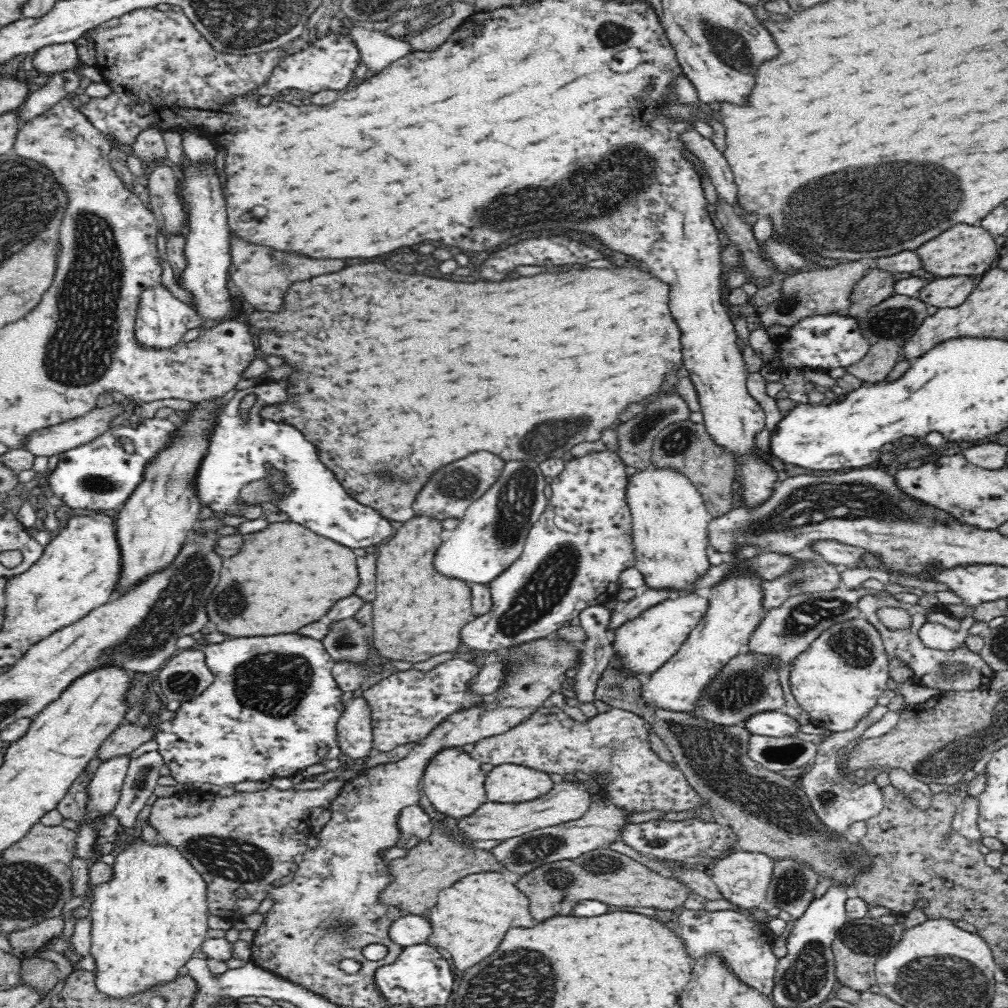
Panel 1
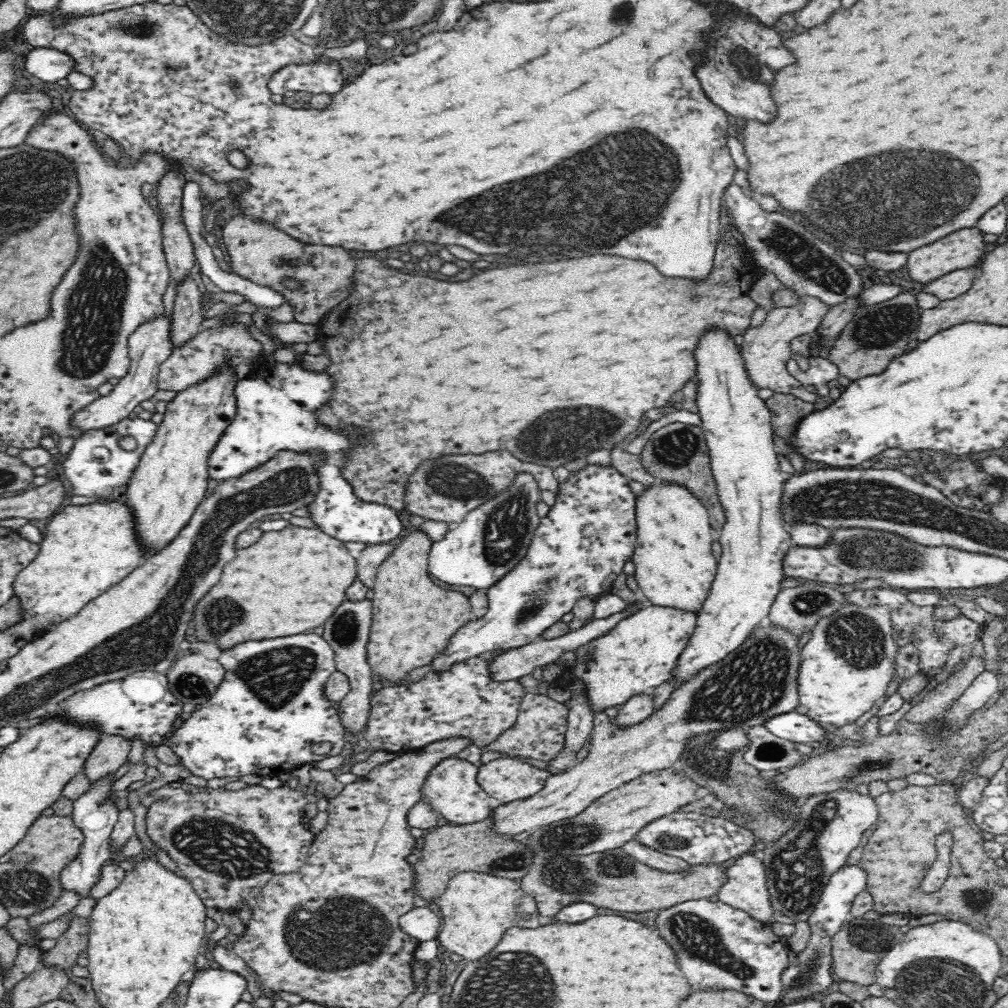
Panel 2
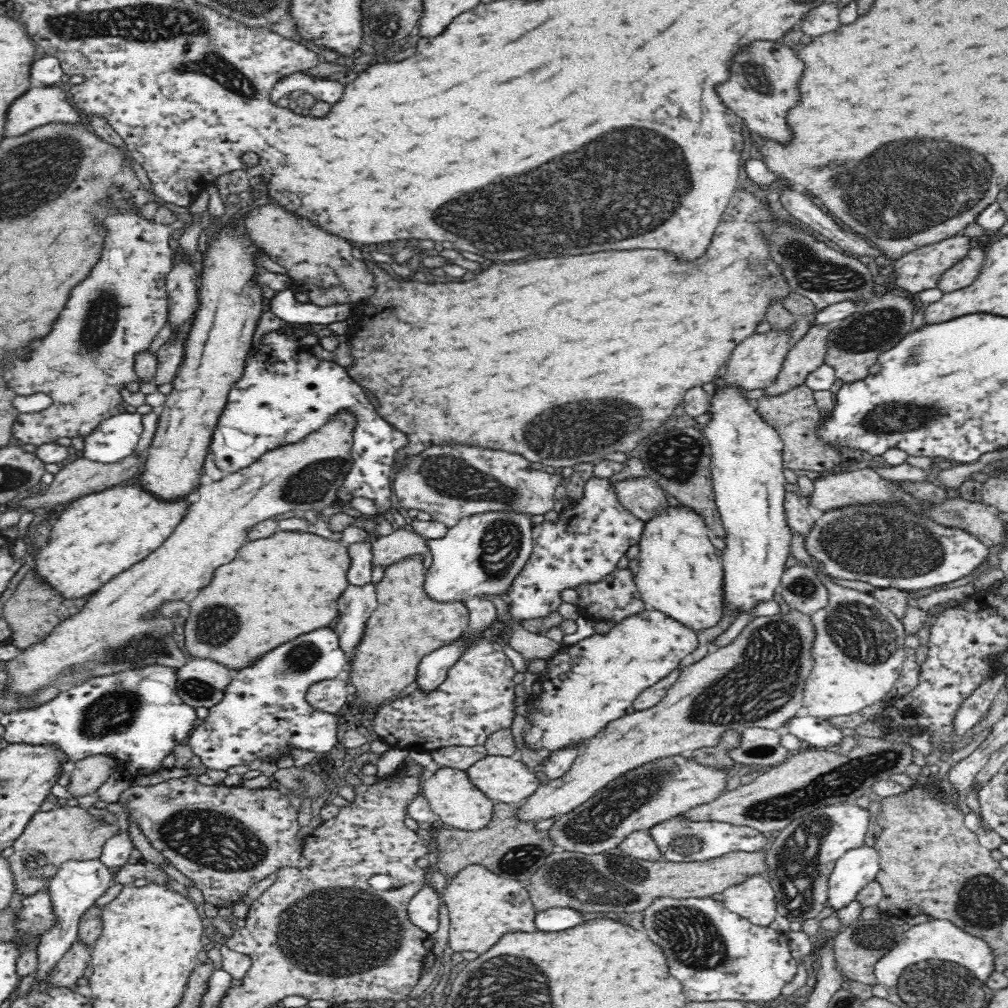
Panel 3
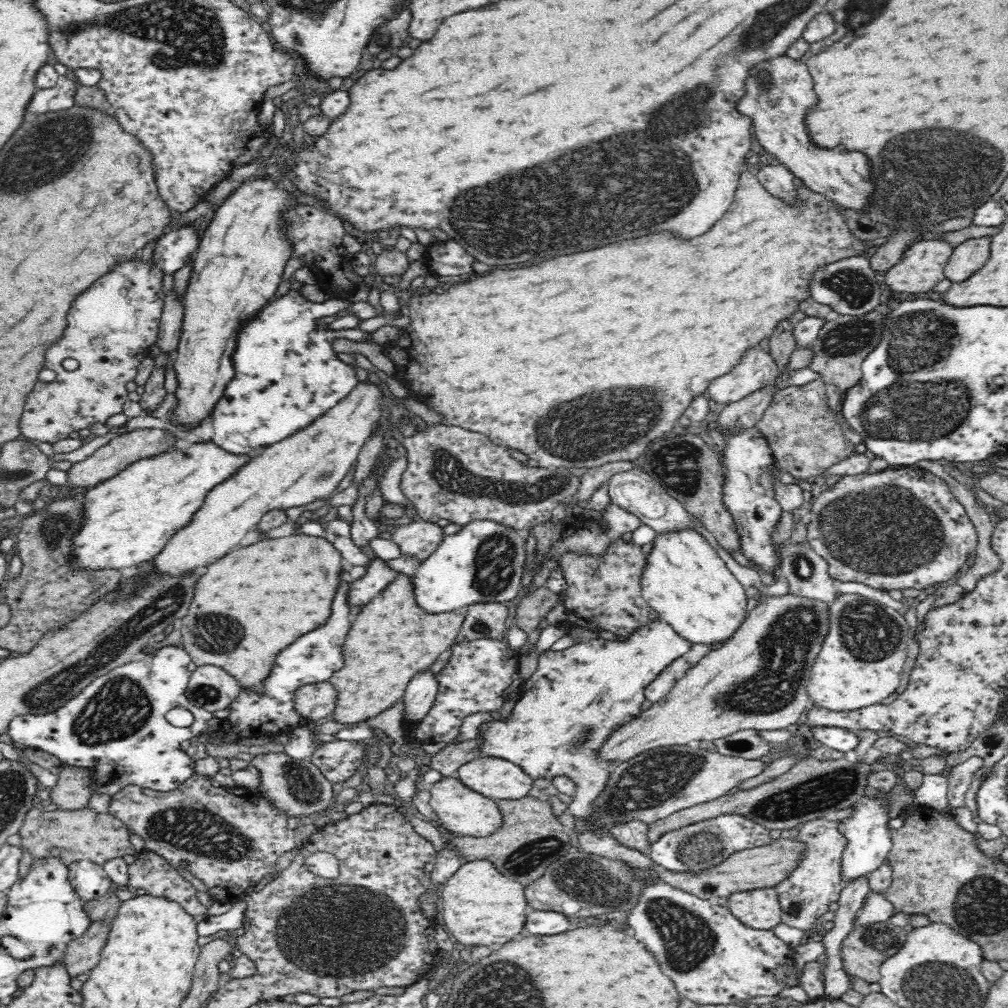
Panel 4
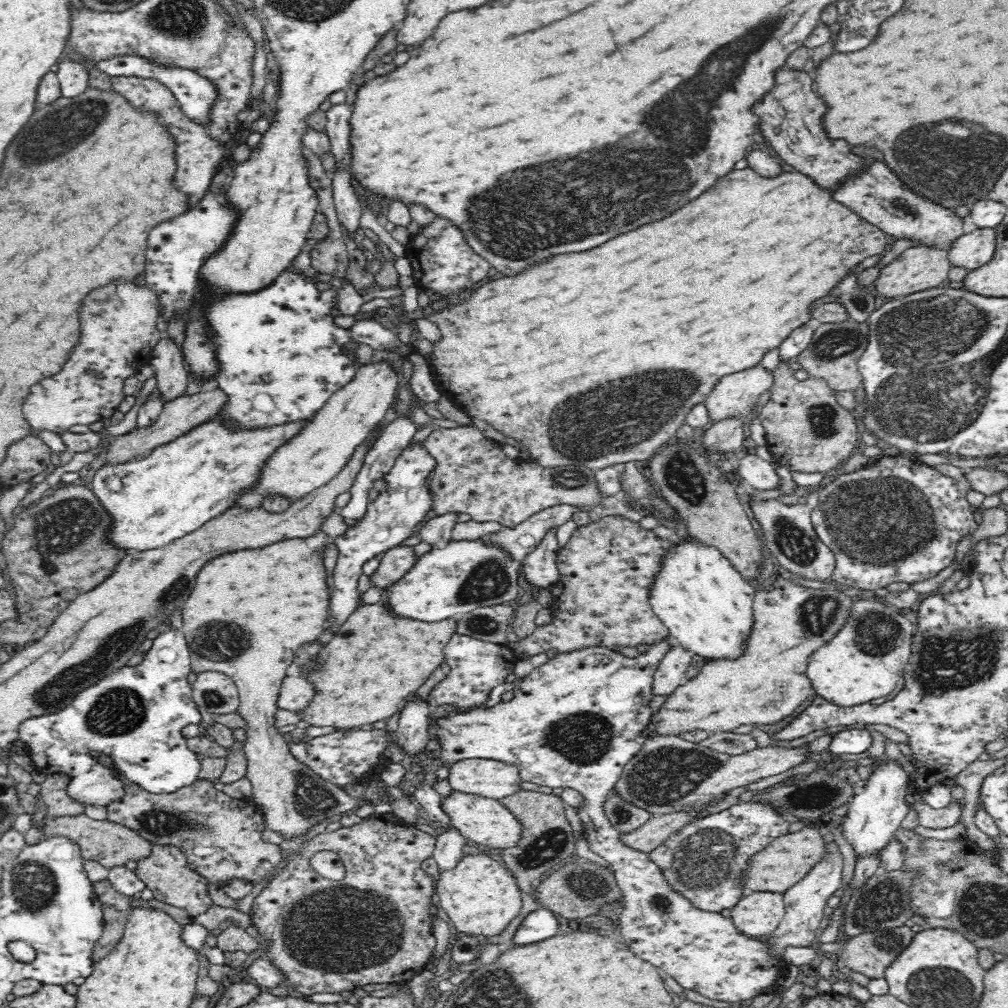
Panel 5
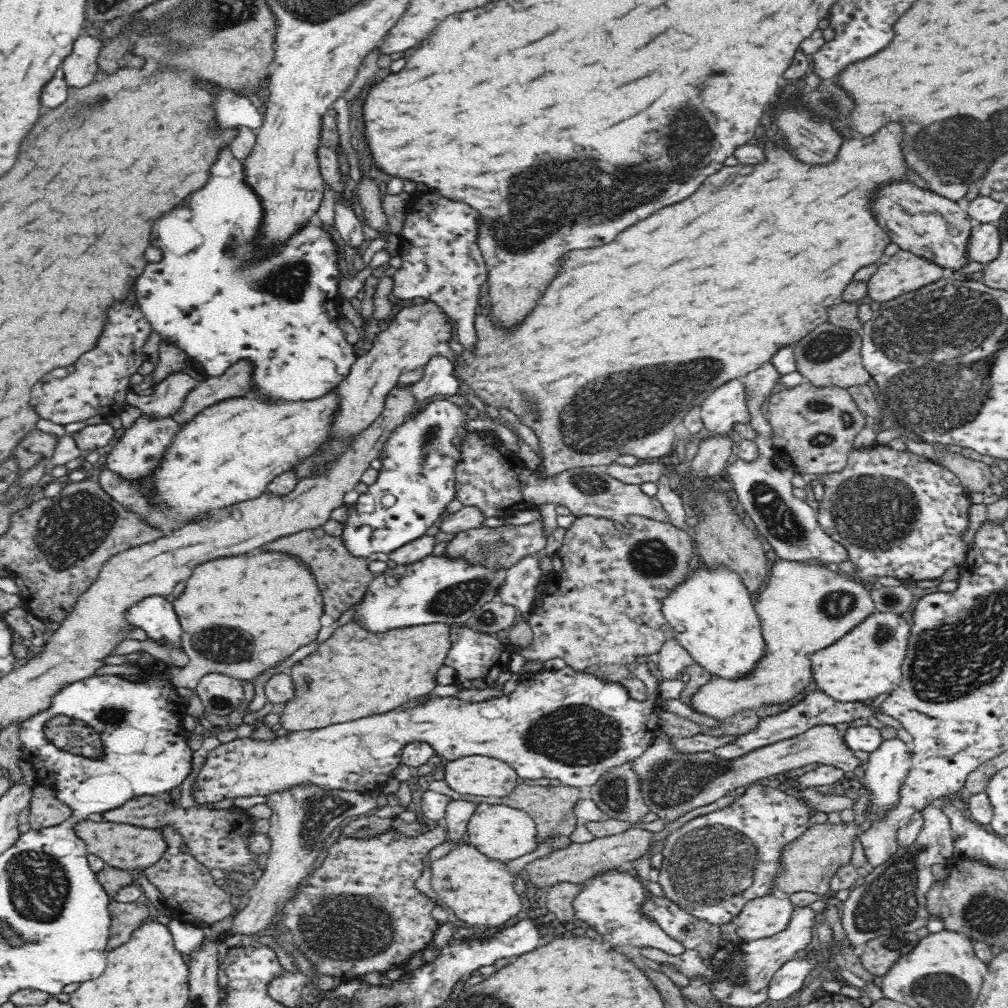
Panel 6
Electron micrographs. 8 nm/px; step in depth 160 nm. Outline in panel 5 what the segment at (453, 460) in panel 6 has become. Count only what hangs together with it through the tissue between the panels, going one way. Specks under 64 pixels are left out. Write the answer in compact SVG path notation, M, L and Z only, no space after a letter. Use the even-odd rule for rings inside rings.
M418 444L407 446L384 477L387 489L379 493L380 498L376 502L367 504L365 515L358 519L356 526L350 526L344 536L333 540L340 550L340 556L333 569L334 590L330 598L330 620L328 620L326 634L334 634L334 632L338 634L338 628L346 624L346 619L359 608L361 600L358 580L360 580L362 564L374 558L376 554L398 547L402 540L412 536L418 524L426 521L430 504L433 504L433 492L430 492L428 478L434 466L436 466L434 456L430 455L426 448Z

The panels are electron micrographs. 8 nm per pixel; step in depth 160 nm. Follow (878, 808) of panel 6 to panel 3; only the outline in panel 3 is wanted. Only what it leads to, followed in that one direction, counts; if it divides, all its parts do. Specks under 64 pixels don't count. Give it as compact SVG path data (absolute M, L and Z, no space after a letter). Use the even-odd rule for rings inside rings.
M874 847L848 850L835 864L828 882L824 907L838 912L857 898L857 894L878 875L878 851Z

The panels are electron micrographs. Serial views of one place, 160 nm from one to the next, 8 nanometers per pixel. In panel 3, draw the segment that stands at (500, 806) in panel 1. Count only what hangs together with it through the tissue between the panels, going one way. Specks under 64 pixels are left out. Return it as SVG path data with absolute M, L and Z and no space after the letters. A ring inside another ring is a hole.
M794 610L788 614L754 617L731 644L712 649L700 662L684 669L656 706L612 720L596 737L585 741L570 770L560 778L542 783L524 804L516 808L516 819L524 823L536 823L569 813L627 772L661 758L687 755L698 748L714 747L719 744L725 731L742 734L752 727L776 731L784 722L796 717L796 712L804 706L804 686L814 666L814 630L811 616Z

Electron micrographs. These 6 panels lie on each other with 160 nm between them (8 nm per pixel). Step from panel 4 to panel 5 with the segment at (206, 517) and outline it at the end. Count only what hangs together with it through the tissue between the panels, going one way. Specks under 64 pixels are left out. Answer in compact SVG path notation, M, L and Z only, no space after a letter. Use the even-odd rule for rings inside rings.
M372 362L357 368L355 377L326 401L310 424L304 424L301 432L274 450L264 466L260 466L260 478L254 482L254 486L240 492L230 507L251 511L261 507L263 500L268 497L284 497L293 503L329 483L348 464L358 445L368 440L374 428L386 416L392 398L397 394L400 377L392 372L392 364L386 362Z

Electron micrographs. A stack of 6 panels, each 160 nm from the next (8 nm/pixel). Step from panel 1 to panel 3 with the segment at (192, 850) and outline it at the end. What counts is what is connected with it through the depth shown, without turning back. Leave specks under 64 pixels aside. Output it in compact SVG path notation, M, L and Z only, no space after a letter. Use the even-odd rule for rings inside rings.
M188 774L172 778L154 786L128 787L119 801L129 808L142 834L182 874L197 886L205 898L217 907L227 907L241 901L250 886L266 879L280 868L304 868L310 860L303 855L304 837L298 835L301 826L296 820L298 812L283 789L228 787L204 785Z

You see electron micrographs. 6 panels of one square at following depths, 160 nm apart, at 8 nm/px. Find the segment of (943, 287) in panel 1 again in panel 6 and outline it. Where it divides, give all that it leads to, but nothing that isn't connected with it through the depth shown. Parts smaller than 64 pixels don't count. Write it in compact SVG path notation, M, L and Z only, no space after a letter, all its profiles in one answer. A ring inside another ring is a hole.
M993 223L975 224L967 245L967 260L989 263L998 259L1001 252L1000 232Z

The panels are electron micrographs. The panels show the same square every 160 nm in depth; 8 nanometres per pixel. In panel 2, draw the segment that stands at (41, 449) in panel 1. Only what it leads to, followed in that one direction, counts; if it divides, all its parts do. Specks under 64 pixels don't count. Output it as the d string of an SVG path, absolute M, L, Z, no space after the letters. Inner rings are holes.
M158 314L152 316L150 320L138 324L138 328L129 336L129 357L131 365L128 374L119 380L114 390L109 395L98 397L92 404L78 410L70 418L70 427L78 429L80 433L91 430L98 430L118 424L121 420L133 417L133 411L136 406L150 400L157 392L156 380L158 380L158 370L160 364L172 354L174 348L171 339L173 315Z

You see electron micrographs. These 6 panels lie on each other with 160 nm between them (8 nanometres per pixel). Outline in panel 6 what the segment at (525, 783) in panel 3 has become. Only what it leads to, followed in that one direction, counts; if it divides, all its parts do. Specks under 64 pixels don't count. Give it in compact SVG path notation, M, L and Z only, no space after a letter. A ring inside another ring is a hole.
M472 755L448 761L445 781L458 794L504 798L517 787L518 775L506 761Z

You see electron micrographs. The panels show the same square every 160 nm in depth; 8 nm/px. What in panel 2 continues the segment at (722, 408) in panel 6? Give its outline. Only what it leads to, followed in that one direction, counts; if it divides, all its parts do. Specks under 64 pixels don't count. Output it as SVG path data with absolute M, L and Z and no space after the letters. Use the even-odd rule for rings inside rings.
M798 294L798 302L794 306L775 306L772 310L768 310L762 324L752 326L740 334L741 355L749 379L758 389L770 389L774 393L796 396L807 403L815 402L819 396L810 394L805 385L786 370L786 360L792 357L788 344L796 336L815 333L830 307L831 304L826 304L815 296Z

